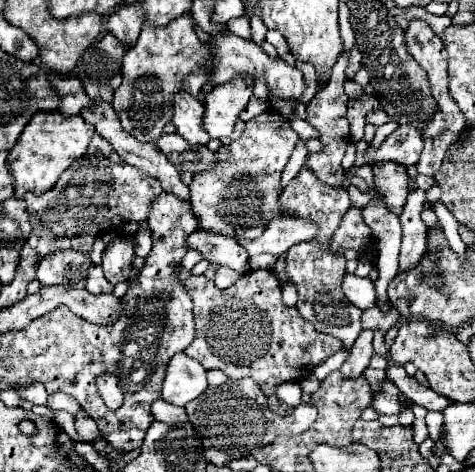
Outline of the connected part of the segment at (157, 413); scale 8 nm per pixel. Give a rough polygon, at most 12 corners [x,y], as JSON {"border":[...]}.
{"border":[[166,400],[152,404],[152,416],[164,424],[186,422],[186,410]]}

